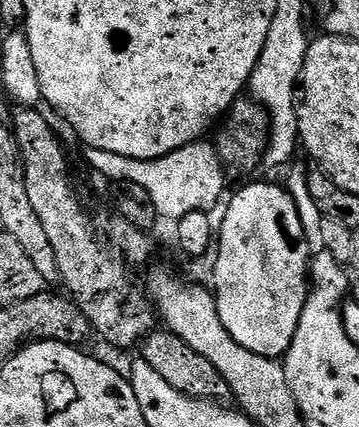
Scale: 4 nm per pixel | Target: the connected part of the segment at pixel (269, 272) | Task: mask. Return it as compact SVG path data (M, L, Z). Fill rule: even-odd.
M251 182L248 186L241 187L231 198L231 203L228 204L227 211L223 214L223 223L220 226L218 223L217 250L218 246L219 255L215 258L213 293L217 304L217 312L221 316L221 324L225 324L229 336L233 336L233 340L237 340L237 344L241 344L241 348L245 348L257 356L265 356L276 360L282 359L286 355L287 349L293 344L293 336L297 332L297 324L301 320L302 309L305 308L309 283L309 247L305 236L305 228L301 224L301 216L297 216L297 204L291 199L290 193L284 187L282 190L281 187L274 186L271 182Z

